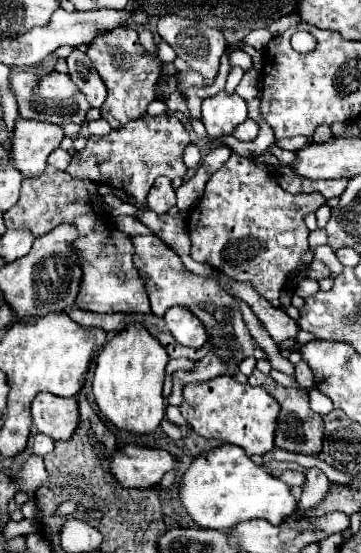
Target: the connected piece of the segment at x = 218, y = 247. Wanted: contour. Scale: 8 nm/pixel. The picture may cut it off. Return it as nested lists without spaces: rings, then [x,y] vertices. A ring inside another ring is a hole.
[[[232,154],[230,160],[208,180],[200,202],[188,212],[188,232],[192,240],[190,256],[196,262],[206,260],[208,266],[212,266],[218,272],[224,272],[226,276],[238,282],[250,282],[258,294],[262,294],[272,306],[278,308],[278,296],[288,284],[288,274],[296,270],[302,252],[308,250],[308,228],[304,224],[304,216],[308,212],[316,212],[324,202],[326,198],[322,198],[322,194],[316,192],[290,194],[282,190],[272,172],[258,168],[250,158]]]

